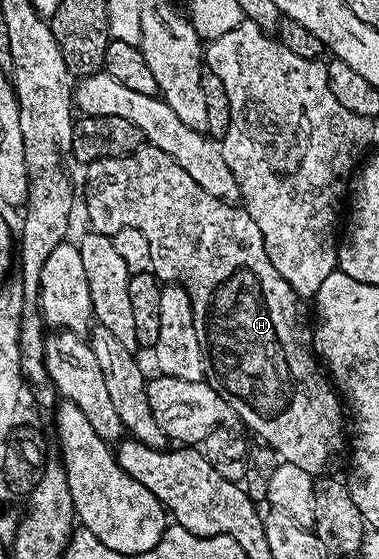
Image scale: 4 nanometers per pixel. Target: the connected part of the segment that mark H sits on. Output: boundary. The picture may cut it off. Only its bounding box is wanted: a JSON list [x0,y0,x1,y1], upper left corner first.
[84,146,348,478]

